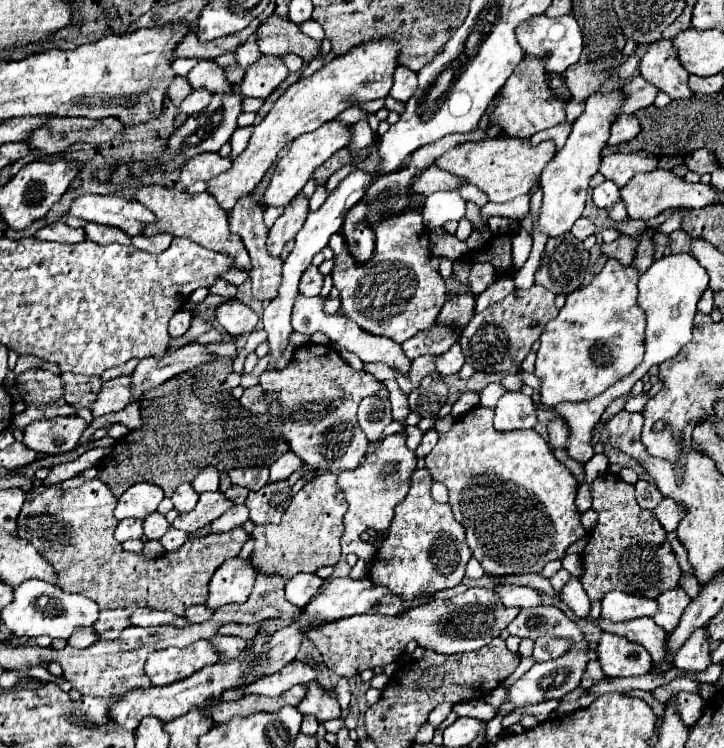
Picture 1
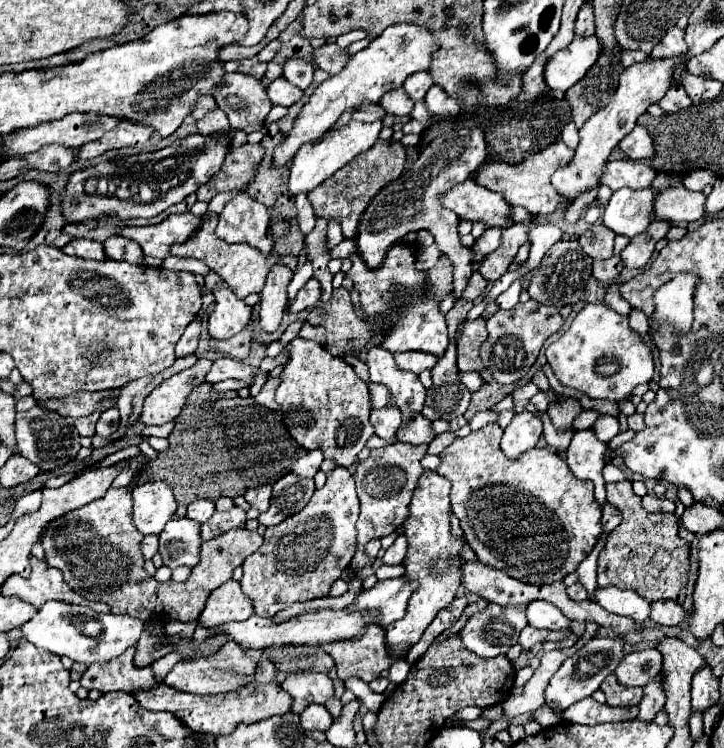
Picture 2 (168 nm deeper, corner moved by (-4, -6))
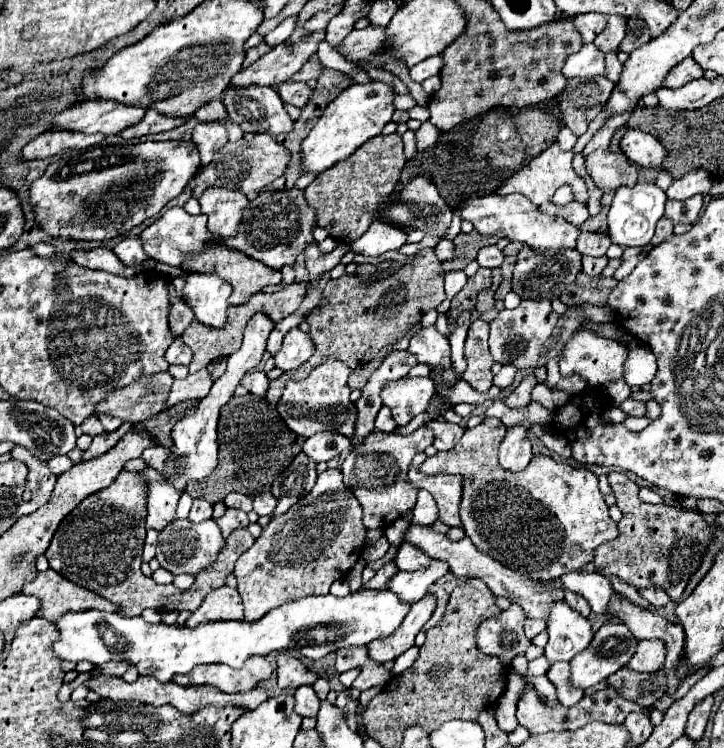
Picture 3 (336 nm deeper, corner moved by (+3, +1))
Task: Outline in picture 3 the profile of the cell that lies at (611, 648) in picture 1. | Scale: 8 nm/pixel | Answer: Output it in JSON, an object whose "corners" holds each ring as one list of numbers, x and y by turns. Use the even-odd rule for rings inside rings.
{"corners":[[642,640,628,668,636,672,656,672,662,668,662,660,666,660,666,646,662,640]]}

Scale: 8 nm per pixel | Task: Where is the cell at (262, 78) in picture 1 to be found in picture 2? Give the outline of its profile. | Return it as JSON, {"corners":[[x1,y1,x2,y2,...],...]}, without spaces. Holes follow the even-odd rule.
{"corners":[[277,77,275,81,267,83,267,95,269,95,269,101,273,105,289,107,303,95,303,91,295,85,291,85,285,77]]}

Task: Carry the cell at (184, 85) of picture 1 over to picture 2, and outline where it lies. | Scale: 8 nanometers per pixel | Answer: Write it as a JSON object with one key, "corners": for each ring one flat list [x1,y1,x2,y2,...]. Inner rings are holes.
{"corners":[[201,95,201,99,197,99,191,115,193,115,195,119,201,119,205,113,209,113,209,111,215,109,215,107,217,107,217,105,215,105,215,99,213,99,211,95]]}

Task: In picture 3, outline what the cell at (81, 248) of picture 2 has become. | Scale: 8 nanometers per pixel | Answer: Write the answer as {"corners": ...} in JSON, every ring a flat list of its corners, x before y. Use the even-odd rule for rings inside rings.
{"corners":[[100,246,100,248,94,248,94,250,74,250,72,252,72,260,78,264,78,266,84,266,84,268,90,268,90,270,104,270,104,272,110,272,110,274,116,274,116,276,136,276,138,272,144,270,144,266,138,266,138,268,126,268,118,256,114,256,112,250]]}

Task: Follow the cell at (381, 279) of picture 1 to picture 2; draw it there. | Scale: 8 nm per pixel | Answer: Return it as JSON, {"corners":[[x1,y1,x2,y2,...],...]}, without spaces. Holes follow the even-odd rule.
{"corners":[[399,241,389,247,383,263,377,269,369,269,359,253,353,253,351,269,345,273,353,281,355,291,359,293,359,307,371,323,381,323,385,327,381,347,391,353,401,351,427,351,441,357,447,349,447,323,439,309,439,301,433,293,429,273,417,269,417,251,415,243]]}

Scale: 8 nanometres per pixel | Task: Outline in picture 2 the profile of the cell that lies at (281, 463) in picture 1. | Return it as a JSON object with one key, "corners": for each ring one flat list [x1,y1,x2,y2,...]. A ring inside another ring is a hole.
{"corners":[[309,451,301,459,297,459,297,463,293,467,293,473,297,473,297,477,301,477,301,479,311,479,319,471,321,461,323,461,321,451]]}

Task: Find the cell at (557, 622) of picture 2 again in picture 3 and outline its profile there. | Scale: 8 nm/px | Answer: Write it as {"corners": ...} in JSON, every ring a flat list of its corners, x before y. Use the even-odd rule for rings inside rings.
{"corners":[[558,602,550,614,548,634,550,640,544,650,550,664,554,664,558,660,572,660,578,652,586,650,590,646,594,630,588,618,582,618,564,602]]}

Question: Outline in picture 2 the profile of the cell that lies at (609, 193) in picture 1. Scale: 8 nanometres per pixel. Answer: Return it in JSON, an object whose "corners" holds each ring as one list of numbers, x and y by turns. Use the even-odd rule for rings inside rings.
{"corners":[[617,189,613,191,609,203,605,205,603,225,617,235,635,237,647,229,653,221,653,189]]}

